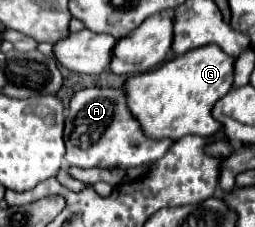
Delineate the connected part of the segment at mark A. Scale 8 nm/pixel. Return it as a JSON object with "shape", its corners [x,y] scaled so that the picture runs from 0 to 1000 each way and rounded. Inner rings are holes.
{"shape":[[[318,392],[302,401],[263,480],[255,515],[255,709],[271,727],[349,744],[349,736],[404,736],[404,744],[514,744],[545,727],[584,727],[631,700],[655,656],[678,639],[663,612],[584,612],[561,595],[545,533],[498,471],[490,401],[482,392]]]}

